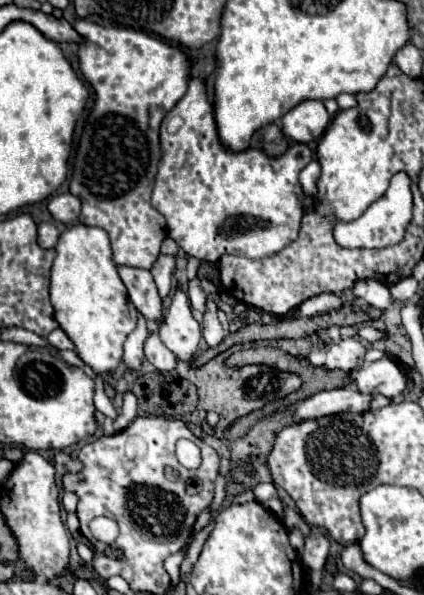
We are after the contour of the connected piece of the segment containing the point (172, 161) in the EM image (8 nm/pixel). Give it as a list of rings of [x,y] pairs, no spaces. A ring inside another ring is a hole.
[[[191,78],[185,96],[163,118],[161,148],[163,158],[159,162],[151,204],[165,216],[169,238],[173,238],[189,256],[207,262],[217,262],[223,254],[265,258],[279,252],[299,236],[301,218],[305,214],[305,202],[299,196],[299,172],[311,162],[311,150],[305,144],[291,146],[281,158],[269,158],[255,148],[227,152],[219,142],[213,106],[207,102],[203,80]],[[173,118],[179,118],[179,126],[171,132],[169,122]]]

